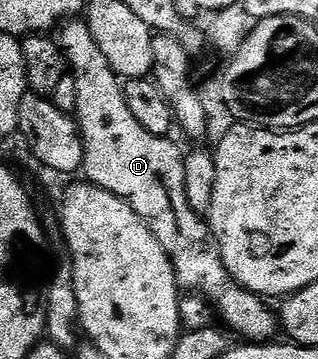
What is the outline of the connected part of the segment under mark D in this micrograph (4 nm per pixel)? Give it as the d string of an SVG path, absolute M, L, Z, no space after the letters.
M68 20L59 27L58 41L60 51L64 54L67 69L76 76L78 88L78 104L74 115L79 126L81 140L84 142L83 173L87 181L95 186L101 186L103 190L109 190L114 196L118 196L154 232L158 244L162 244L164 251L172 259L172 267L176 273L176 284L181 291L195 292L200 295L214 311L215 317L233 335L239 336L248 342L271 342L278 334L278 314L275 309L259 294L251 294L249 290L239 286L228 274L220 259L220 246L216 237L212 235L212 228L201 215L190 208L190 202L186 200L186 176L184 175L184 154L182 150L172 143L171 137L163 138L154 136L134 120L130 108L126 108L126 96L121 79L110 68L110 60L106 60L102 48L98 48L94 36L90 36L90 28L87 21Z

